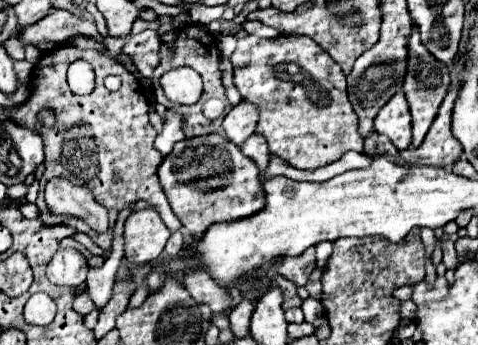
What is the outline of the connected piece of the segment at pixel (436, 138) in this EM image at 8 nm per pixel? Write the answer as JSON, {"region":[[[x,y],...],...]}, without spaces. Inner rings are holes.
{"region":[[[452,87],[440,107],[438,117],[434,119],[428,135],[424,137],[422,145],[416,149],[400,151],[400,157],[408,165],[430,165],[430,167],[446,167],[454,165],[454,161],[460,159],[462,147],[458,145],[458,139],[454,139],[450,131],[450,119],[452,119],[452,105],[458,95],[458,87]]]}

